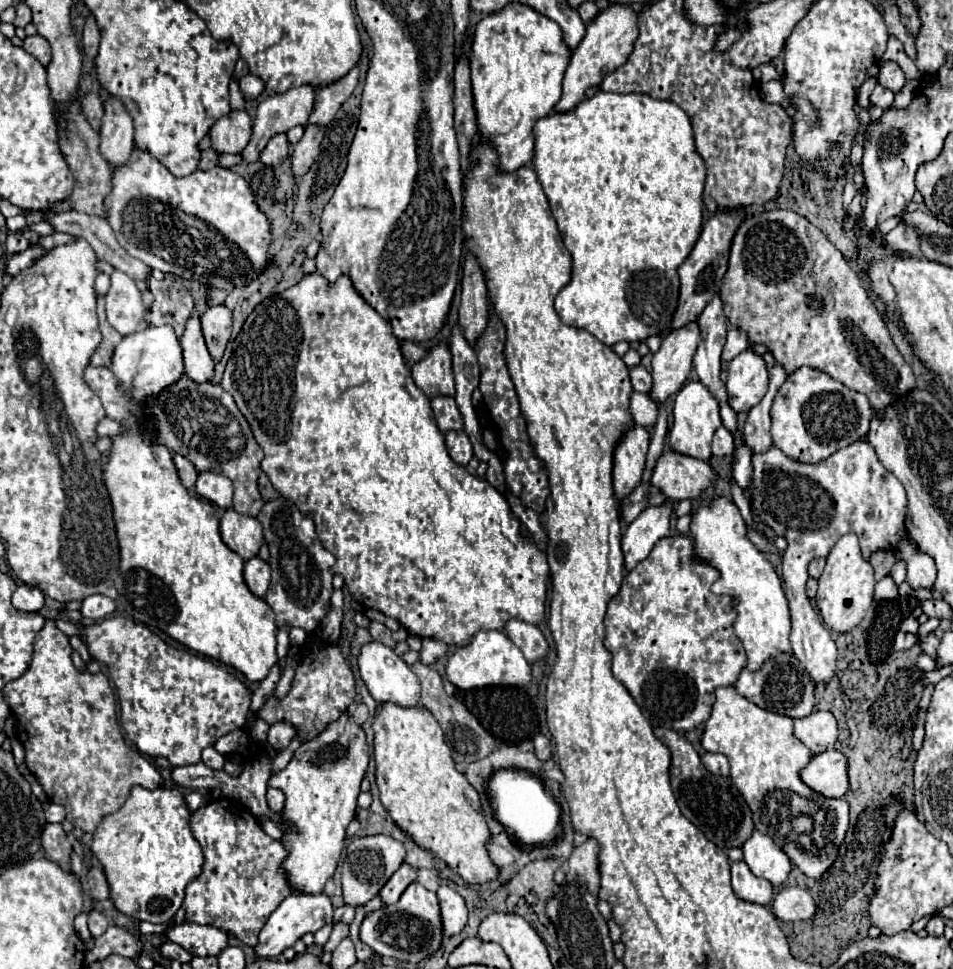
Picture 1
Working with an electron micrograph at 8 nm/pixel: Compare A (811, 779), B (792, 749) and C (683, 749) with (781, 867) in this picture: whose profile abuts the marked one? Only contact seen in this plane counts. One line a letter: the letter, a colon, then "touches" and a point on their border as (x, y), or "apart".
A: apart
B: touches (777, 845)
C: touches (747, 838)

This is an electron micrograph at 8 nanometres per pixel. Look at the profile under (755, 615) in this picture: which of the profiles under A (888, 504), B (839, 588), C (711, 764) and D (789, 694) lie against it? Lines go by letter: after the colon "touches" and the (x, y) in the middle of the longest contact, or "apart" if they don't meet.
A: touches (789, 613)
B: apart
C: apart
D: touches (765, 660)

